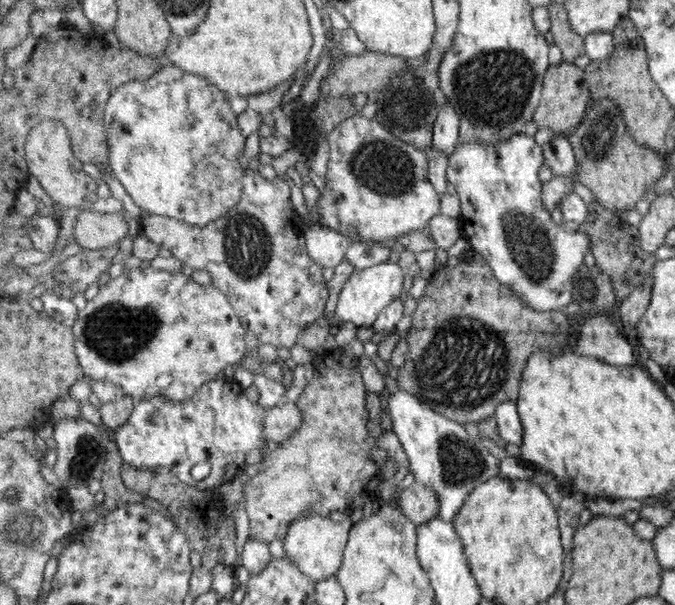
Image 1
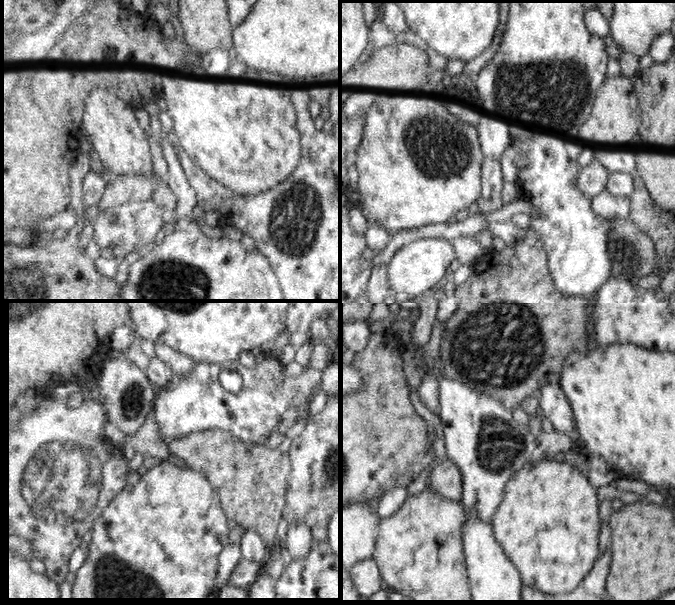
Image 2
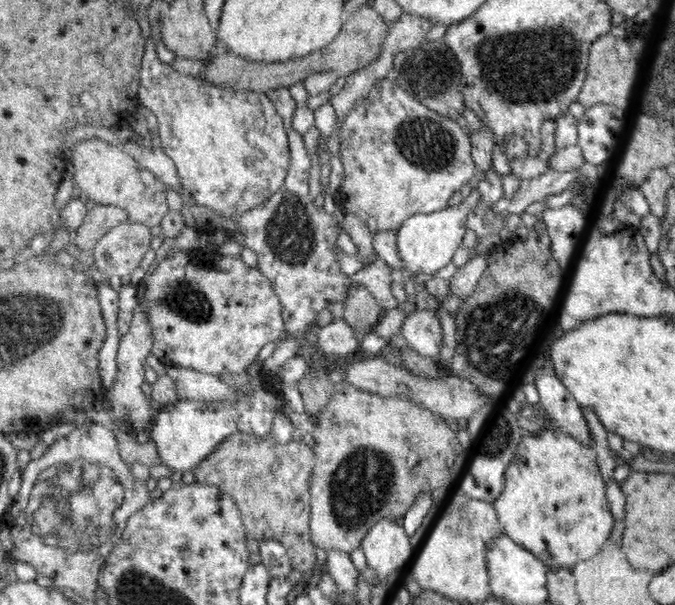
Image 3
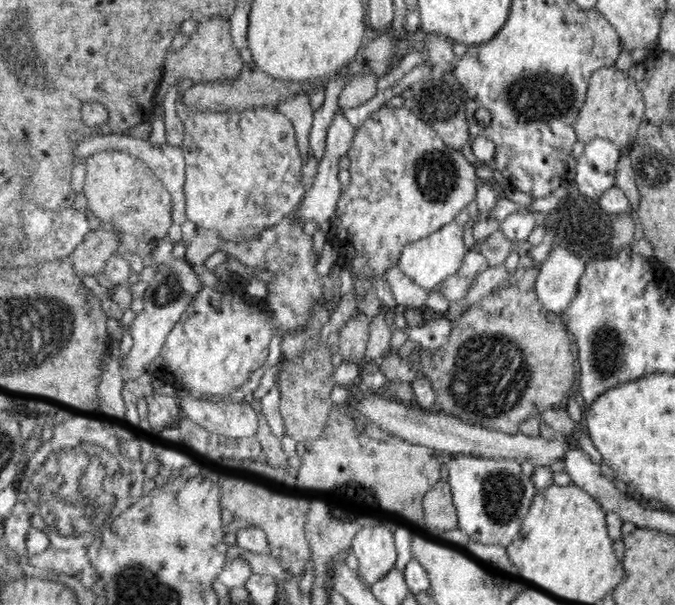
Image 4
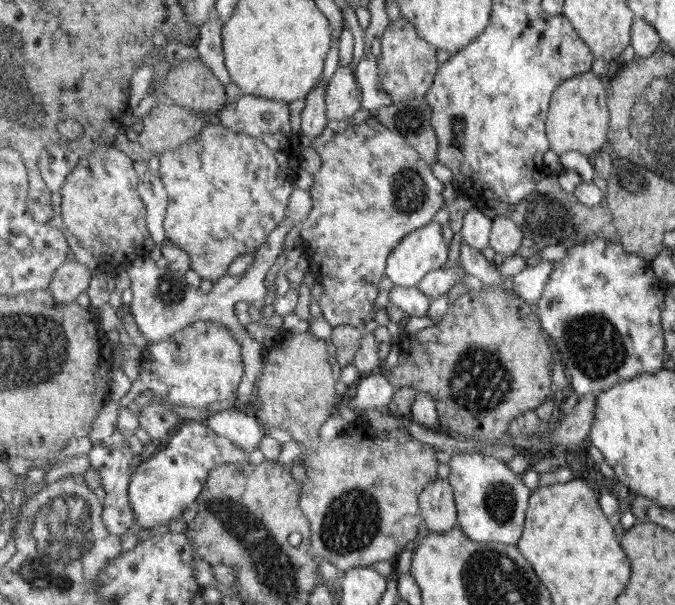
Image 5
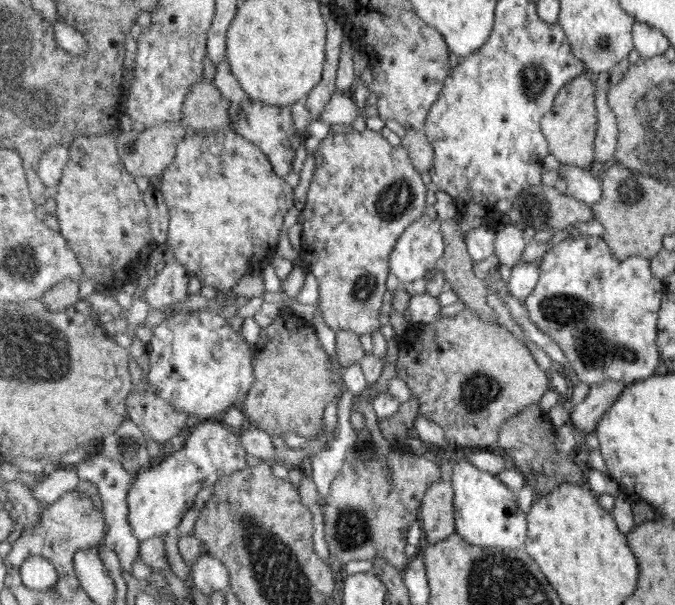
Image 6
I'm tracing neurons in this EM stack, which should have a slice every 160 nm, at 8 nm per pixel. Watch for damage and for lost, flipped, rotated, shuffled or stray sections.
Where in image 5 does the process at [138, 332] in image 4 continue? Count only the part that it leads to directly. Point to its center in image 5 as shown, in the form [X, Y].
[164, 303]

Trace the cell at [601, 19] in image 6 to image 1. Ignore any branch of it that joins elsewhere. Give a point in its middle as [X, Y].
[602, 1]

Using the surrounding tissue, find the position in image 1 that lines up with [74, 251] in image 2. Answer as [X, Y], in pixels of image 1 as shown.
[30, 300]

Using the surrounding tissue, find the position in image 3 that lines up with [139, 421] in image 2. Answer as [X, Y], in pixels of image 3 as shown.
[148, 438]

